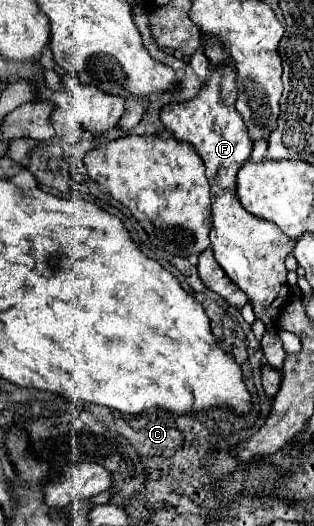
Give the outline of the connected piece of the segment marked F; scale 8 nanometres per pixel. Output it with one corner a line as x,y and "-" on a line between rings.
211,67
211,79
209,83
205,83
199,91
199,95
189,101
189,103
179,103
179,105
167,105
161,109
161,123
165,125
165,129
181,143
189,143
193,145
193,149
199,153
199,157
203,159
205,167
207,167
207,179
211,185
211,207
213,207
213,227
211,227
211,249
213,255
217,259
217,263
225,269
225,273
229,275
229,279
249,297
255,317
261,319
267,327
267,331
275,331
277,333
277,319
283,313
283,307
287,307
287,303
291,303
293,295
291,289
287,285
287,267
285,267
285,259
293,253
295,249
295,239
283,235
273,223
263,221
253,217
251,213
247,213
243,209
243,205
239,203
235,189
237,189
237,173
243,167
243,163
249,159
253,143
247,135
247,127
243,123
243,119
239,117
237,109
235,109
235,95
237,95
237,75
233,67

